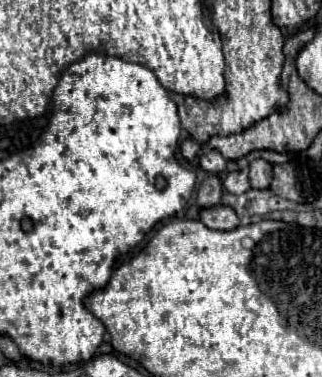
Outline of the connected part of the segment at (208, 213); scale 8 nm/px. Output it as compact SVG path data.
M226 205L200 209L200 221L210 229L220 229L220 231L230 231L240 225L240 219L234 213L234 209Z

